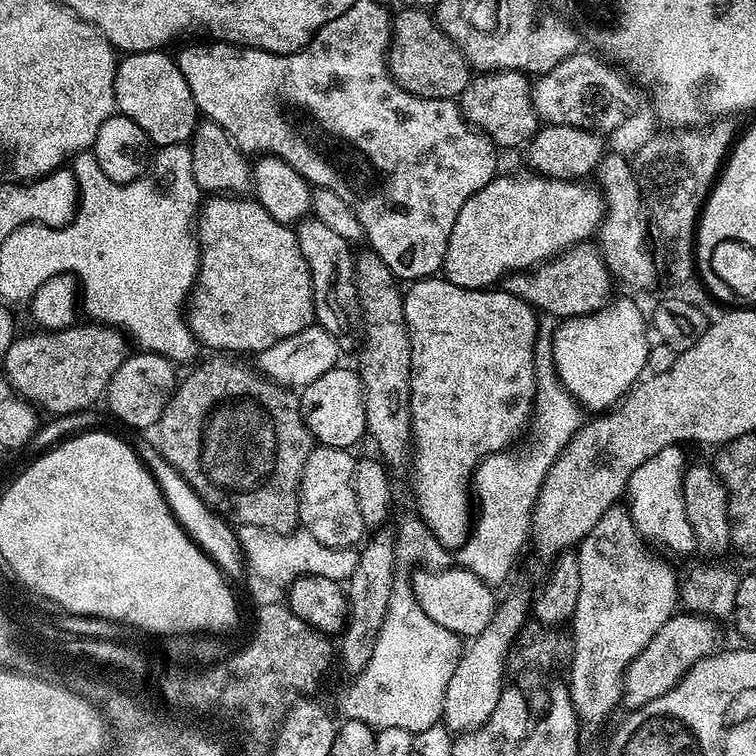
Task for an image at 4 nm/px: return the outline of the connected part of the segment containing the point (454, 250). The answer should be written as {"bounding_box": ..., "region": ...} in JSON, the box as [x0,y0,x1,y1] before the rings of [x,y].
{"bounding_box":[442,174,605,289],"region":[[[497,174],[492,180],[482,186],[482,190],[478,190],[468,201],[462,206],[462,210],[458,210],[458,218],[454,222],[454,226],[450,230],[450,242],[446,242],[446,254],[444,255],[444,267],[442,269],[443,279],[451,282],[454,286],[462,286],[463,288],[486,288],[491,289],[493,286],[499,285],[505,276],[510,276],[514,272],[523,272],[531,270],[538,264],[543,264],[545,260],[551,260],[553,256],[559,256],[560,253],[571,248],[574,244],[583,244],[589,239],[588,236],[599,229],[605,217],[605,201],[603,195],[593,185],[588,182],[577,182],[575,180],[552,180],[548,176],[539,174],[527,174],[528,176],[503,176]]]}

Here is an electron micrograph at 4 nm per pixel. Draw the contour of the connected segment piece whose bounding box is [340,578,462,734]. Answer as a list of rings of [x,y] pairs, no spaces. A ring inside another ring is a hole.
[[[396,578],[392,584],[384,621],[372,644],[370,660],[360,673],[351,677],[352,685],[340,696],[341,717],[344,720],[366,722],[373,730],[398,726],[398,730],[410,730],[415,734],[426,730],[427,727],[434,727],[435,724],[441,723],[444,715],[446,686],[450,686],[450,678],[454,678],[461,651],[461,637],[446,630],[446,626],[442,626],[435,615],[422,610],[407,579]]]

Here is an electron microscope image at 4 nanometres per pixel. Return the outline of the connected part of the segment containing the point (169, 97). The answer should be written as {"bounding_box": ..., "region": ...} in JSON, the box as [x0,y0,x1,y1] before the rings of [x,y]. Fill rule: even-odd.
{"bounding_box":[114,50,198,146],"region":[[[164,50],[127,53],[116,66],[114,94],[118,112],[136,122],[153,145],[180,146],[192,139],[198,109],[182,70],[166,53]]]}

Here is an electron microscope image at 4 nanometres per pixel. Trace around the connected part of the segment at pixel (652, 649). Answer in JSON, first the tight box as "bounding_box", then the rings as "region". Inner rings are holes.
{"bounding_box":[626,614,720,700],"region":[[[674,614],[646,642],[642,654],[634,658],[626,673],[626,684],[629,689],[648,688],[647,699],[653,700],[666,690],[670,690],[681,678],[699,662],[703,656],[711,656],[717,651],[720,632],[716,629],[717,621],[706,616],[691,614]]]}

